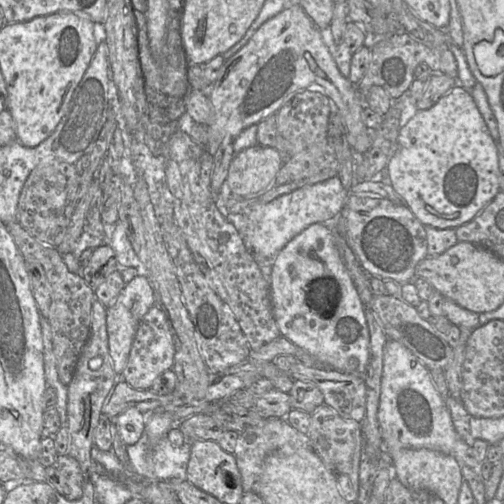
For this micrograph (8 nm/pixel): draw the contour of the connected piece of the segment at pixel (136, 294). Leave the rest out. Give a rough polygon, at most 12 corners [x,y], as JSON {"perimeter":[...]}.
{"perimeter":[[147,276],[107,308],[109,353],[121,377],[141,319],[155,305]]}

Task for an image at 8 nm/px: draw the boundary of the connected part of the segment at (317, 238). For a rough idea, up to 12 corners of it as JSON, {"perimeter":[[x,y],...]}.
{"perimeter":[[314,223],[275,256],[281,335],[366,379],[365,306],[332,230]]}

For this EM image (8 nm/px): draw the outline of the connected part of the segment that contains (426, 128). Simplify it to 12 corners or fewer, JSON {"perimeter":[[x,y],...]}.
{"perimeter":[[456,84],[399,128],[390,184],[424,226],[500,191],[497,144]]}

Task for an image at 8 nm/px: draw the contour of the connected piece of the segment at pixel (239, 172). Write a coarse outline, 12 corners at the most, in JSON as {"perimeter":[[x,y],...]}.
{"perimeter":[[246,148],[226,178],[232,194],[265,192],[283,162],[275,148]]}

